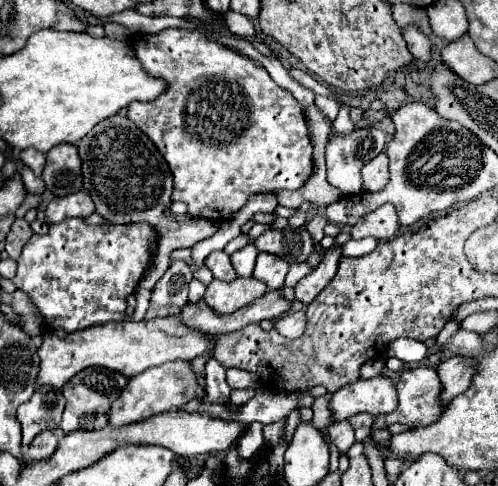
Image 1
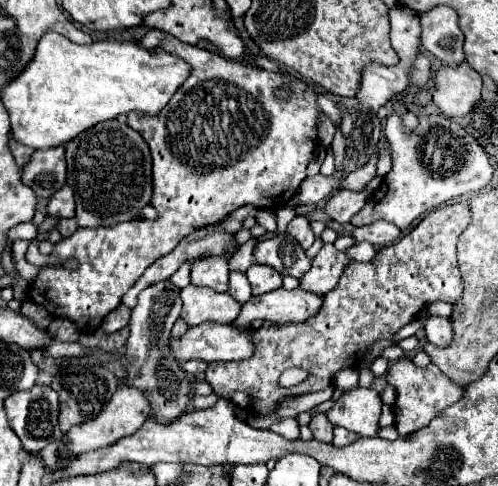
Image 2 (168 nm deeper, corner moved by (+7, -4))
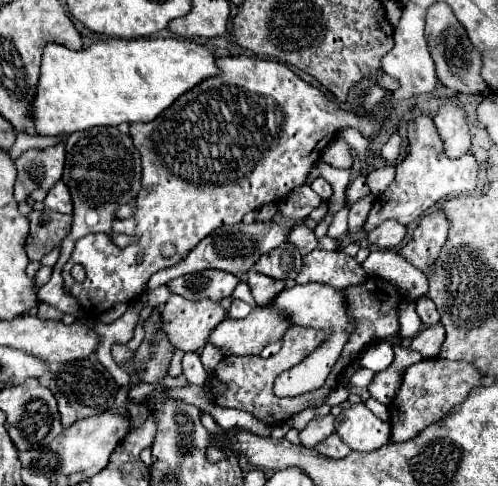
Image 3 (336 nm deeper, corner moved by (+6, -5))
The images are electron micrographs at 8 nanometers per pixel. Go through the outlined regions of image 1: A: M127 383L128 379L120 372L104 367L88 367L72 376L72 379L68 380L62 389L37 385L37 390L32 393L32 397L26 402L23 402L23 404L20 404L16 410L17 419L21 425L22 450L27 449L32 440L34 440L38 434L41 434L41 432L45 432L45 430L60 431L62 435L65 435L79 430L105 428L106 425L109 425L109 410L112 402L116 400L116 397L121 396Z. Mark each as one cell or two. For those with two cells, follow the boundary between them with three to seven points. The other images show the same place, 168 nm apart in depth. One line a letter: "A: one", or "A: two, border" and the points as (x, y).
A: two, border (61, 389), (65, 404), (59, 424), (60, 430)

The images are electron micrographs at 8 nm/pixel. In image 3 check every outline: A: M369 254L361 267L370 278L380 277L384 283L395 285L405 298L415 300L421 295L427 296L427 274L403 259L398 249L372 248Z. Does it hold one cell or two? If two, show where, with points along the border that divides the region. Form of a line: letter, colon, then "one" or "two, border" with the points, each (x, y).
A: one

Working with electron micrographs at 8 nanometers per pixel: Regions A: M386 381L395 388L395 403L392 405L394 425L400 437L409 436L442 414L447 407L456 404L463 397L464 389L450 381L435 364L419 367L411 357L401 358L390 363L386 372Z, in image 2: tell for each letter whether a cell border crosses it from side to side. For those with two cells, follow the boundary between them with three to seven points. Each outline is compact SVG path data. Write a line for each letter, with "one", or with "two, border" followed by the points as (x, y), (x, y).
A: one

